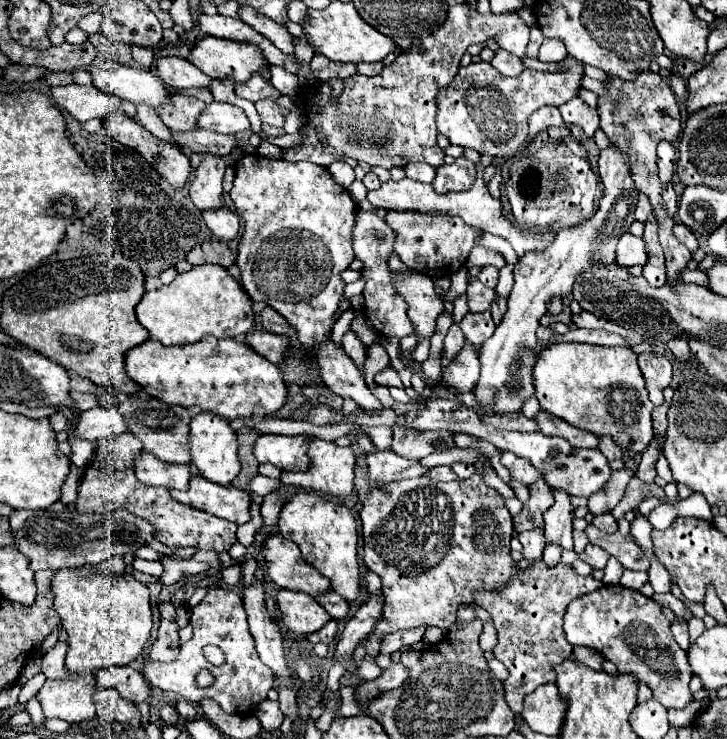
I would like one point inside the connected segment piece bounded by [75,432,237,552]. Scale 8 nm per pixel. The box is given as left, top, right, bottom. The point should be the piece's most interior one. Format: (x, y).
(109, 483)

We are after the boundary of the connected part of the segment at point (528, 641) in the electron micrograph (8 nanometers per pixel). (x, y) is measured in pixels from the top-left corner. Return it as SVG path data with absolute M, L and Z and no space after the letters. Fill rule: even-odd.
M537 560L511 576L503 588L475 592L473 604L489 612L499 632L499 642L493 648L493 654L509 670L509 678L503 682L503 688L505 700L515 714L521 714L525 694L531 694L541 684L555 682L553 664L571 658L593 670L601 670L603 656L587 646L571 646L563 632L563 616L571 600L601 586L603 582L591 576L579 576L571 564L557 562L555 566L547 566L543 560Z

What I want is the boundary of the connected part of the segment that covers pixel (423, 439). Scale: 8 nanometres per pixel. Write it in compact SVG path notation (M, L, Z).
M401 426L393 428L393 444L391 452L403 458L423 458L435 450L447 450L455 448L453 436L447 430L437 430L437 432L409 432Z

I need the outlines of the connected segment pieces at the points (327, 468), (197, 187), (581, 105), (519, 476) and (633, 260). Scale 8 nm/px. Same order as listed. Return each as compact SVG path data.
M315 438L309 446L309 458L311 458L311 468L305 474L293 474L293 472L283 472L281 482L287 486L299 486L305 490L317 490L321 494L333 496L333 498L347 498L353 492L353 466L355 466L355 452L353 448L341 448L335 442L323 442Z
M205 156L189 182L189 196L199 210L215 210L223 206L221 180L225 162L219 156Z
M571 98L559 106L565 124L577 124L591 138L599 130L599 114L595 108L587 106L581 98Z
M503 452L501 454L501 464L509 468L511 478L515 478L523 484L531 484L533 480L541 478L541 472L537 468L533 468L533 464L529 464L529 460L519 458L513 452Z
M625 232L619 238L617 250L615 250L615 262L621 266L643 266L647 260L647 250L643 238L635 238L629 232Z

